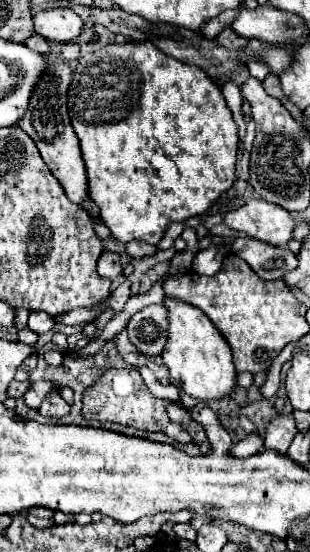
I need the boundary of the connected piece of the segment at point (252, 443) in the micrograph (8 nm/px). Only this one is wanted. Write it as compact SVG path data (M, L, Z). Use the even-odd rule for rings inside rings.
M252 433L245 439L237 443L233 443L230 448L230 454L235 457L246 458L250 455L254 455L263 449L263 438Z

